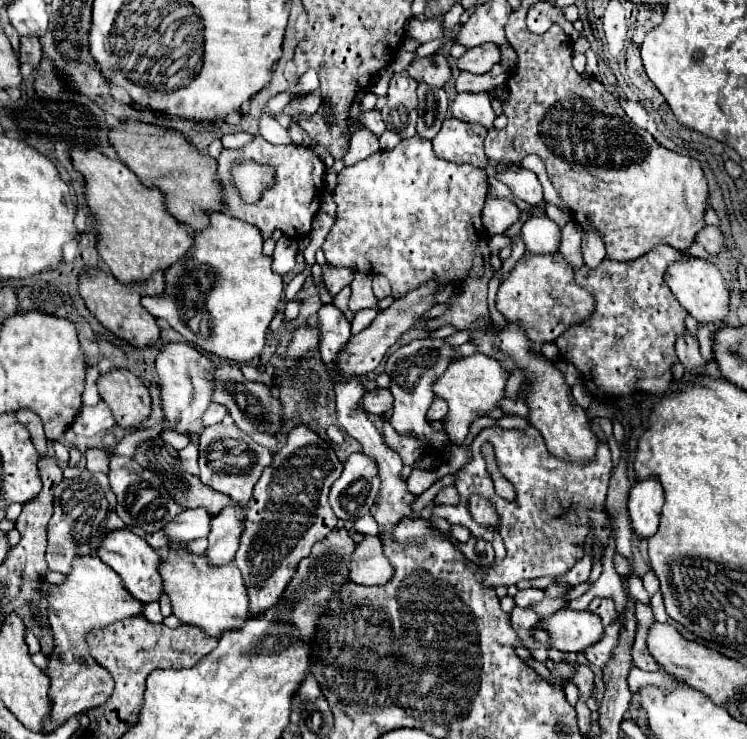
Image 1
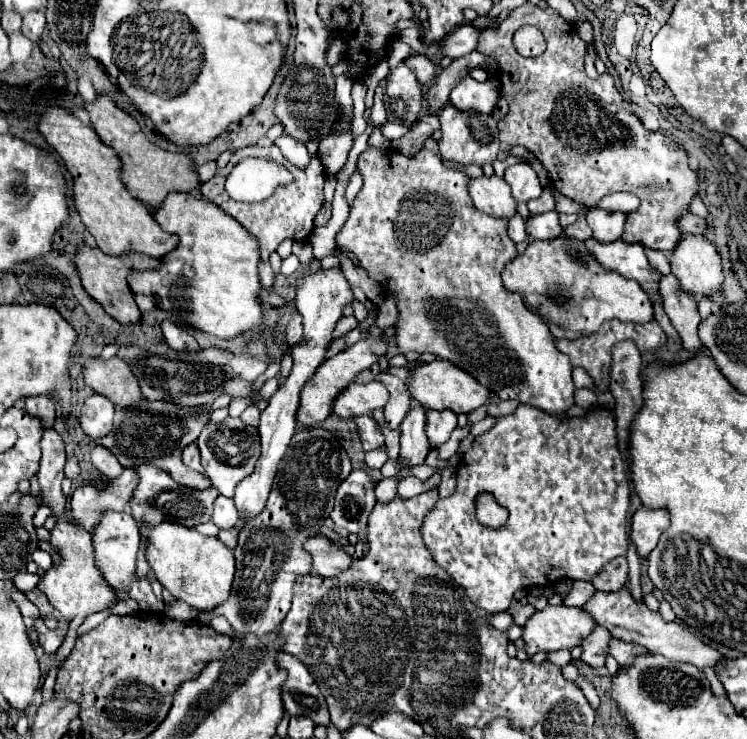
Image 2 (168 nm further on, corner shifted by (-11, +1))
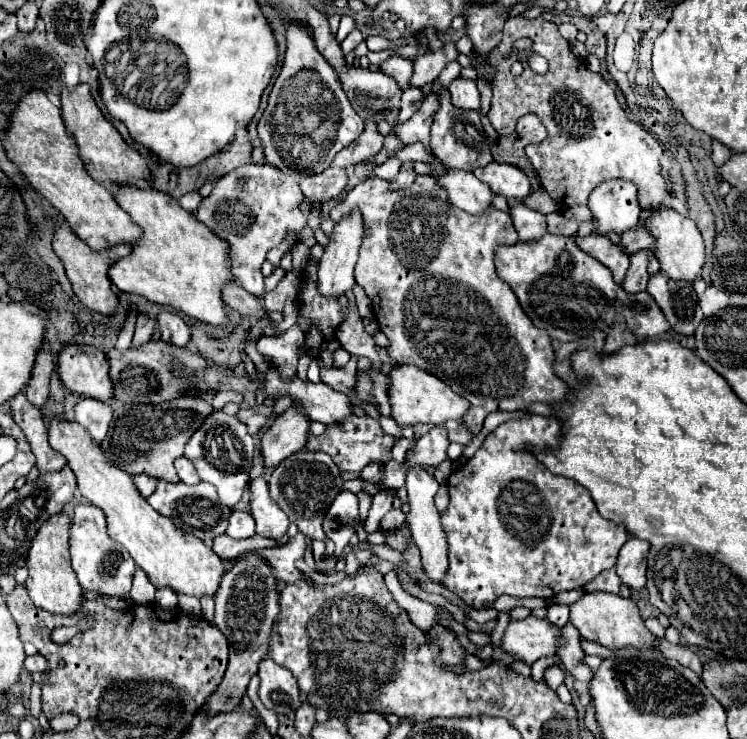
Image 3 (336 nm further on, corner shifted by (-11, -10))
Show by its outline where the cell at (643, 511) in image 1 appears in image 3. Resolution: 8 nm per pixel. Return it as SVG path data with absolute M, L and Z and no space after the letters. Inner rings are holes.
M629 537L619 551L615 571L621 577L621 581L633 591L645 585L647 551L649 551L649 545L645 543L645 539L635 539L635 537Z

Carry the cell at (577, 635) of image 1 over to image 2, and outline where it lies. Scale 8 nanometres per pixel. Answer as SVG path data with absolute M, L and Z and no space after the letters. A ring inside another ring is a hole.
M545 606L523 626L525 652L533 656L539 650L553 652L559 648L575 648L581 638L591 634L593 626L595 622L589 616L583 616L581 608Z

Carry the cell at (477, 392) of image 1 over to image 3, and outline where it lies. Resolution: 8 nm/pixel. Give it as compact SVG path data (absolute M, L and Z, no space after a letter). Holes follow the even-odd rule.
M399 365L389 373L389 379L391 379L391 389L389 389L391 417L397 421L399 427L415 425L415 423L443 425L449 419L461 421L463 415L467 413L467 407L471 407L467 399L455 395L455 391L451 391L451 387L447 387L439 377L421 371L415 365Z

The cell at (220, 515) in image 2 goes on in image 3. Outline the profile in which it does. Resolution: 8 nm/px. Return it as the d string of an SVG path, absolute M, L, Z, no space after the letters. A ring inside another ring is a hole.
M235 509L229 515L229 527L225 533L233 539L251 537L251 535L255 535L255 519L251 519L251 513Z

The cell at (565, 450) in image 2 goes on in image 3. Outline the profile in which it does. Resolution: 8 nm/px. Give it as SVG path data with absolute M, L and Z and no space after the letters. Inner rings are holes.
M531 415L531 417L525 417L525 419L511 419L507 423L501 423L495 431L491 431L485 439L483 439L483 445L477 449L477 453L467 461L463 463L461 469L453 471L449 481L447 481L447 487L449 487L449 507L441 513L441 527L443 527L443 533L447 537L447 545L449 545L449 569L447 569L447 575L443 577L443 585L449 587L453 593L457 593L469 607L475 607L475 609L487 609L491 607L497 597L501 595L511 595L511 597L543 597L543 599L551 599L555 595L559 595L561 591L571 591L571 589L577 589L577 587L583 587L585 583L589 583L591 579L595 579L601 571L605 569L611 569L615 567L615 561L617 561L617 553L621 549L621 545L629 539L629 533L627 529L621 525L621 523L615 523L615 521L609 521L609 519L603 519L589 495L589 491L585 487L581 487L579 483L567 479L567 477L561 477L561 475L553 475L543 463L539 463L539 459L535 457L535 453L529 451L529 447L545 447L549 451L555 451L559 447L563 439L563 423L555 417L541 417L541 415Z

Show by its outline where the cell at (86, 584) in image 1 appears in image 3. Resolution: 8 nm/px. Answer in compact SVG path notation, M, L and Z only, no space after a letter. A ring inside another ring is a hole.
M63 513L51 515L41 529L37 531L29 555L27 555L27 567L29 567L29 577L25 581L25 587L33 599L33 603L49 613L57 615L75 615L85 597L83 597L83 587L79 587L79 581L75 579L75 571L71 571L71 557L69 557L69 527L71 519Z

